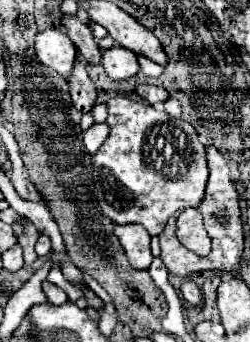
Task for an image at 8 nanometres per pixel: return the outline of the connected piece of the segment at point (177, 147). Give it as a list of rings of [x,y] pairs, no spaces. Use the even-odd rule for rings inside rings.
[[[115,96],[107,102],[107,120],[109,136],[93,156],[93,180],[97,202],[107,218],[115,224],[143,224],[145,230],[155,236],[161,234],[167,220],[185,208],[193,208],[201,202],[205,184],[207,184],[207,162],[205,162],[205,146],[197,140],[197,132],[189,122],[171,118],[167,112],[157,110],[155,106],[147,106],[145,102],[135,102],[125,96]]]

